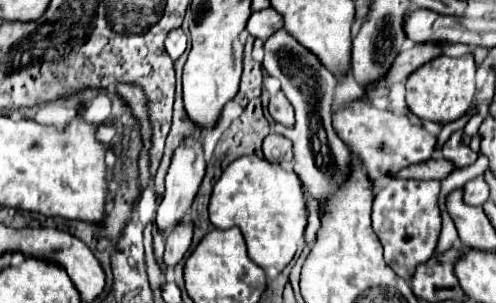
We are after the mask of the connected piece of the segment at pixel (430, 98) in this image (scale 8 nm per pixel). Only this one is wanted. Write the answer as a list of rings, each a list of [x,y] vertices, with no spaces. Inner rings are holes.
[[[465,53],[461,57],[441,55],[427,65],[421,65],[407,79],[407,105],[411,113],[415,113],[419,119],[429,119],[433,123],[449,123],[463,117],[475,97],[475,71],[477,65],[473,53]]]

